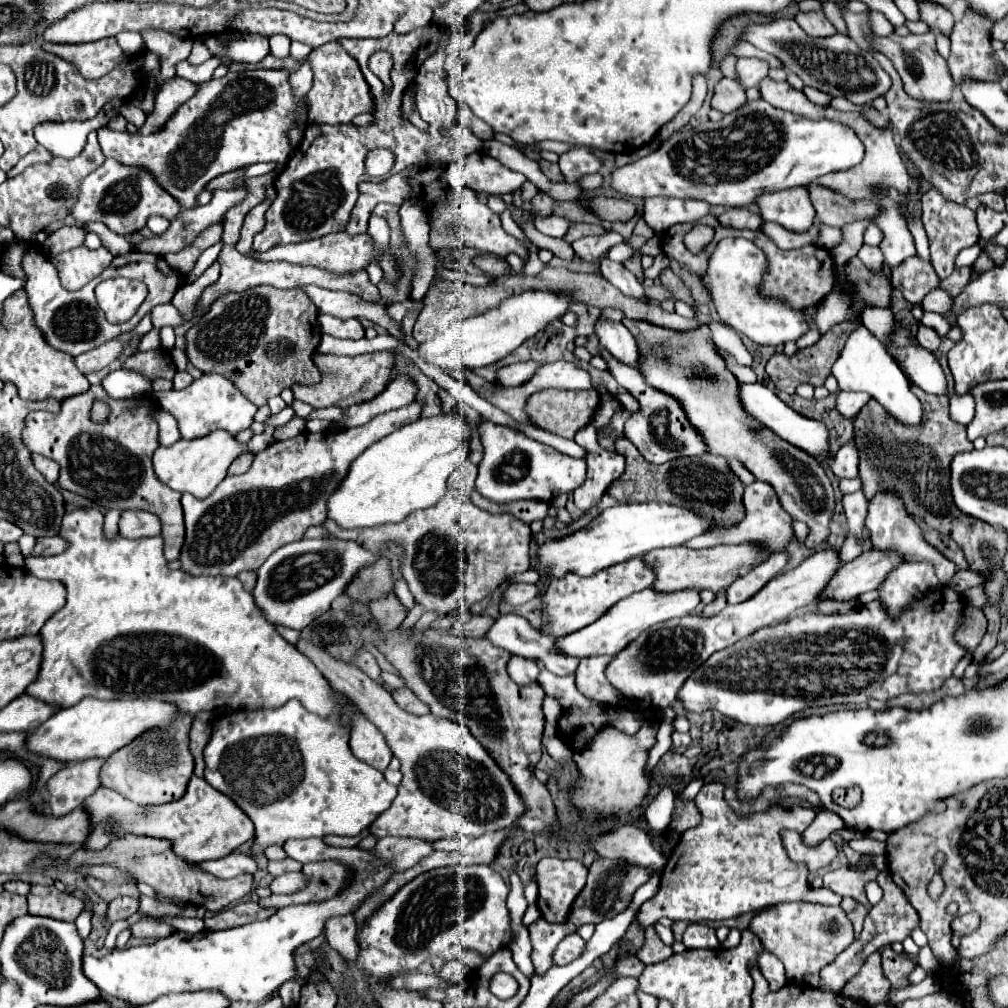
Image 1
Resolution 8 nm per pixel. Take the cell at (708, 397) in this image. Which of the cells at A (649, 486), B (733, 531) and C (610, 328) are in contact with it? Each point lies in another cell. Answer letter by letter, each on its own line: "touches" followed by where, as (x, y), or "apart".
A: touches (716, 455)
B: touches (777, 496)
C: touches (634, 339)

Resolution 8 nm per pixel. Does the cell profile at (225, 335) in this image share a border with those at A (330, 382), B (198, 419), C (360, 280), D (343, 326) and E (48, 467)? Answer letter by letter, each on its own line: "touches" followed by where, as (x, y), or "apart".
A: touches (314, 384)
B: touches (235, 384)
C: touches (248, 288)
D: touches (319, 324)
E: apart

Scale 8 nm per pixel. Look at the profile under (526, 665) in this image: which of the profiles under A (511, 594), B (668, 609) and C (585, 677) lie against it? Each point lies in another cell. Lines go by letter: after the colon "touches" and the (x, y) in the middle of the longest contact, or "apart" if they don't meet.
A: apart
B: apart
C: apart

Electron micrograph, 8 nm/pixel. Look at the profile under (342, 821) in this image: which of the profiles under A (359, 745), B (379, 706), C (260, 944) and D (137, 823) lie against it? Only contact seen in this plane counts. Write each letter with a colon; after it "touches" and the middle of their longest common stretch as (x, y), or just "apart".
A: touches (359, 758)
B: touches (387, 807)
C: touches (301, 838)
D: touches (233, 802)

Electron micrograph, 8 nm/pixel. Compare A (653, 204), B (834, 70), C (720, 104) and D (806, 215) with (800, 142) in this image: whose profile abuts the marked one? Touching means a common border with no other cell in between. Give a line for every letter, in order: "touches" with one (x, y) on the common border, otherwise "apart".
A: touches (682, 196)
B: apart
C: touches (735, 109)
D: touches (781, 189)

